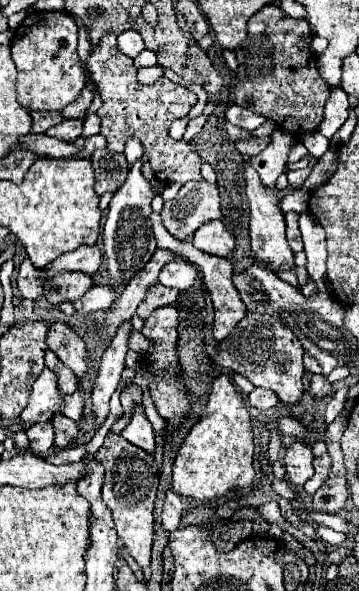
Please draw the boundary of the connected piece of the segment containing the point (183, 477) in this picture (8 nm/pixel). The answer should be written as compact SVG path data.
M220 375L214 379L210 399L196 421L196 425L186 435L176 461L172 475L172 489L178 495L192 497L200 503L212 501L216 497L226 495L234 487L250 487L254 481L254 437L250 415L244 405L242 395L234 387L228 375Z

